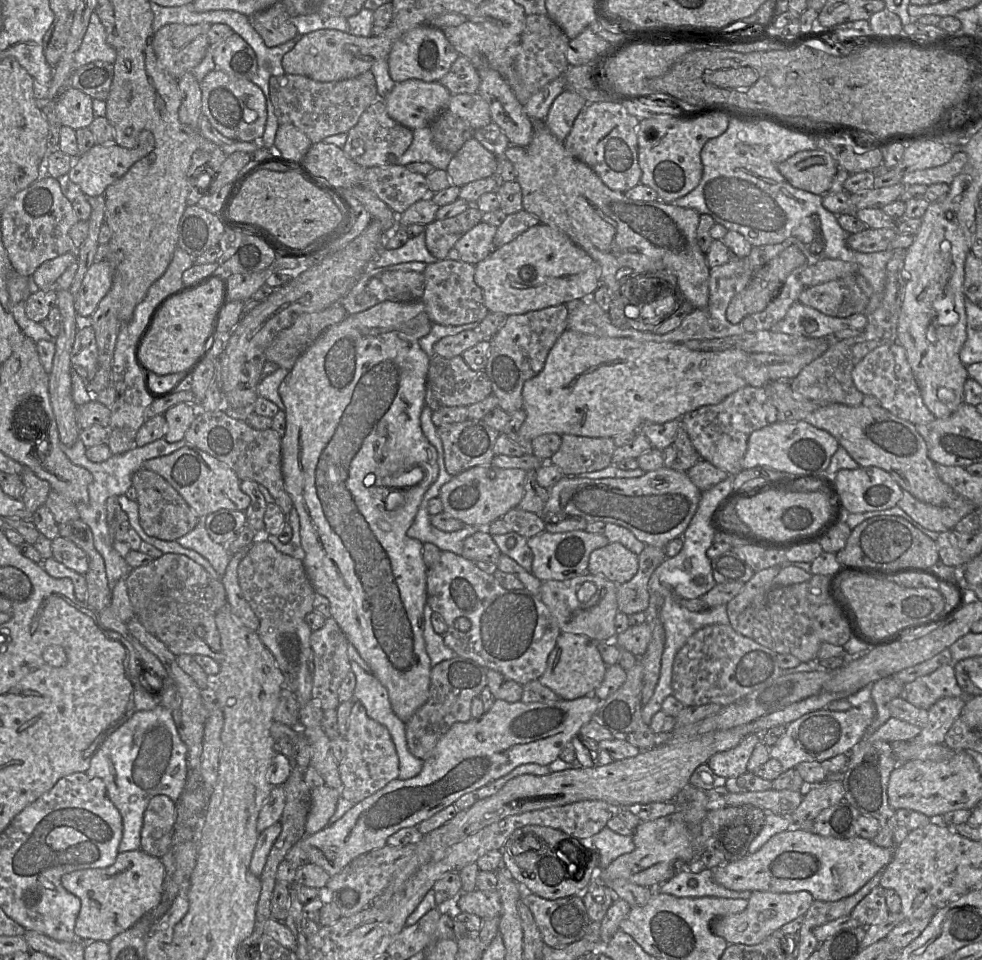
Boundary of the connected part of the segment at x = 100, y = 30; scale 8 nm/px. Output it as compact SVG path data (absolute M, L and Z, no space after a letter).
M94 11L90 17L83 41L75 55L75 70L95 61L113 64L116 57L116 50L107 42L105 27Z

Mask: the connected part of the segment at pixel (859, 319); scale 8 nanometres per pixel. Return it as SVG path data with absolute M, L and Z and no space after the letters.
M796 301L770 331L811 338L833 338L840 330L851 328L862 331L866 325L864 313L847 318L831 317Z

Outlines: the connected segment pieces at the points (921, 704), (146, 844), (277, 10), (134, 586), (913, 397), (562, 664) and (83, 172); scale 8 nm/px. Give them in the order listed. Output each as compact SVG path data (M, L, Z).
M945 664L931 674L904 685L901 696L918 708L929 710L943 697L964 697L953 664Z
M156 795L148 803L141 829L140 850L161 858L170 849L176 821L176 803L166 795Z
M282 1L254 13L249 17L249 22L262 37L267 47L284 44L298 35Z
M166 553L157 558L153 559L152 562L145 566L140 566L134 568L130 571L129 575L126 578L127 584L127 592L130 603L133 607L133 611L135 616L142 616L147 618L151 625L154 628L154 636L156 636L162 643L176 656L180 654L188 654L188 655L204 655L209 656L218 663L220 663L223 659L223 652L221 647L221 638L219 631L215 622L215 615L217 611L227 603L226 593L223 584L220 580L216 580L210 576L210 574L198 563L190 559L189 557L178 554L178 553Z
M897 342L879 346L869 352L854 367L852 378L860 392L867 396L876 397L884 409L901 419L914 425L927 424L935 419L935 416L923 402L906 351Z
M561 633L548 656L547 667L539 682L555 692L560 699L574 700L592 693L602 683L607 665L604 663L597 642L583 634Z
M142 130L138 135L138 146L135 149L127 149L118 144L96 143L90 150L74 158L69 170L70 180L78 185L86 197L103 196L106 188L120 179L129 168L137 161L148 155L155 148L155 136L151 131Z

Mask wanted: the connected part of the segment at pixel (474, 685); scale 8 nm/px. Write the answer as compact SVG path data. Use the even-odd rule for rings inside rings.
M460 656L431 668L428 699L405 722L407 746L412 755L422 760L429 758L438 740L453 724L472 719L471 703L487 685L487 670L475 661Z

